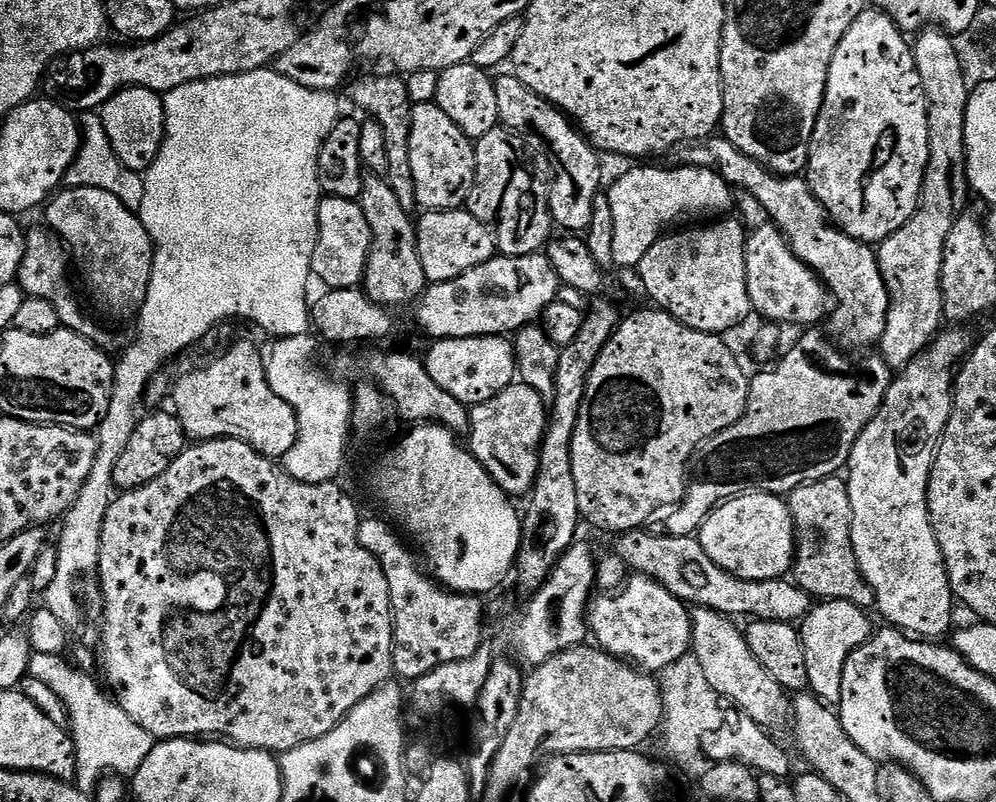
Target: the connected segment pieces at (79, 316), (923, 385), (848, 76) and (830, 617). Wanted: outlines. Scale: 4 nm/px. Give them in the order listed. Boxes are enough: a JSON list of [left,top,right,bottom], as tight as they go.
[[16,227,108,346],[846,326,970,642],[806,10,930,246],[799,600,874,706]]

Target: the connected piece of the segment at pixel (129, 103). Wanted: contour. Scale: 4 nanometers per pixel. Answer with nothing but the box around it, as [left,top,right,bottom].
[99,88,166,174]

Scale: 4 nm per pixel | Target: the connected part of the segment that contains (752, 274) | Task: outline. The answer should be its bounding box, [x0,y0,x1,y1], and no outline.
[745,222,829,326]

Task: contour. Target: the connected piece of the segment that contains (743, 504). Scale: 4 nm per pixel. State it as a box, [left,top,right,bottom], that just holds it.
[698,492,796,580]

